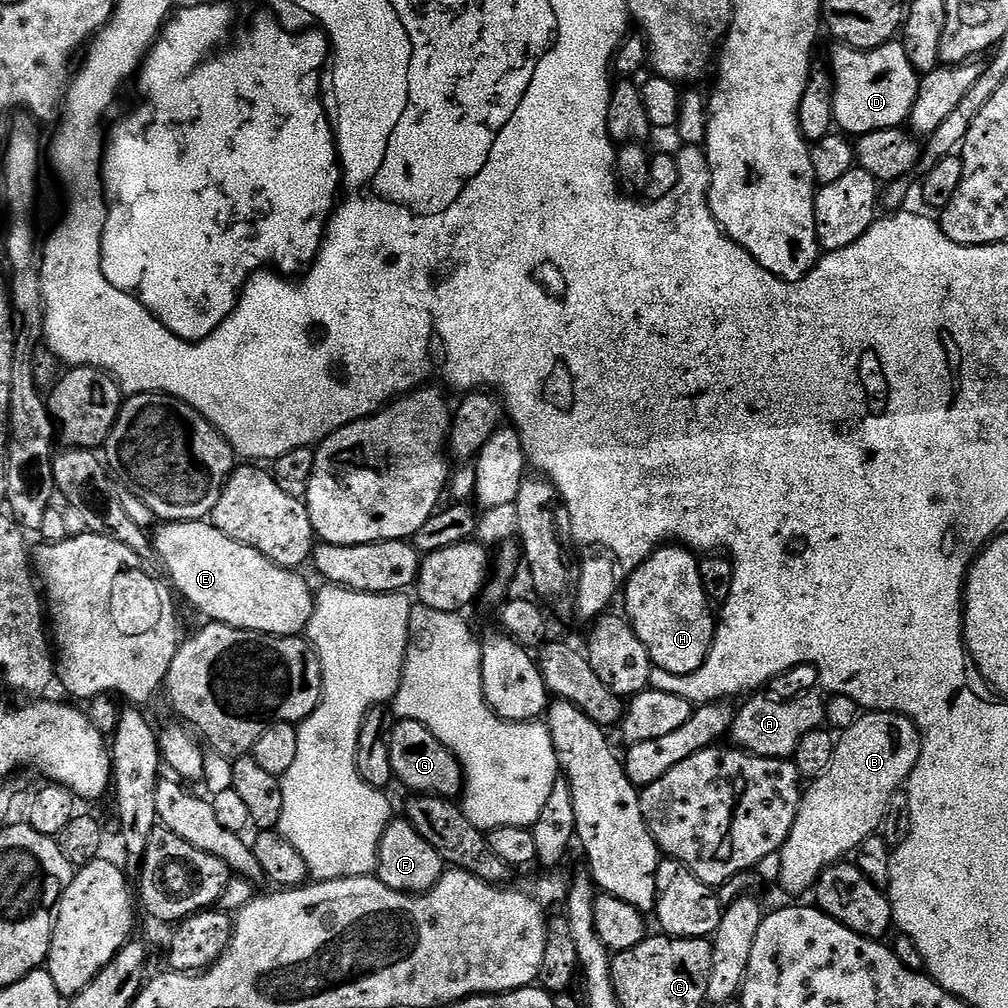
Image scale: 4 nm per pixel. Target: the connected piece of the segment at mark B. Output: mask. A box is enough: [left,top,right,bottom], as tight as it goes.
[778,710,920,892]

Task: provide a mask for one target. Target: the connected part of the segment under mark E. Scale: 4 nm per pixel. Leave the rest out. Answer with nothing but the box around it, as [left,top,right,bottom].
[154,520,316,636]

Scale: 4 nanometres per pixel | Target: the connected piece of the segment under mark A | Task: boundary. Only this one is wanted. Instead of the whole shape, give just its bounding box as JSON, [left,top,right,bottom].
[730,692,826,760]

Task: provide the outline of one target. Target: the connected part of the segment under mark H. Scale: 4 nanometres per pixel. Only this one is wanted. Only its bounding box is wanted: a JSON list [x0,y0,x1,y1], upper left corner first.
[622,546,718,676]

